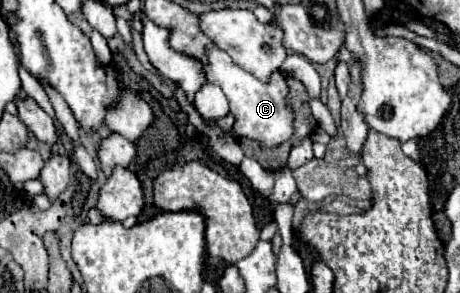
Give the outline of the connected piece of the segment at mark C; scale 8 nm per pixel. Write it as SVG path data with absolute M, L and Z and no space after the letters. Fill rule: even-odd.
M218 48L210 50L208 64L204 64L202 70L208 82L214 82L224 90L230 102L230 110L236 116L236 124L234 124L236 138L256 140L262 148L276 148L284 144L286 140L290 140L294 132L294 110L288 102L288 86L280 72L272 74L270 82L264 84L258 78L254 78L250 72L234 64L232 58L224 50L218 50Z

